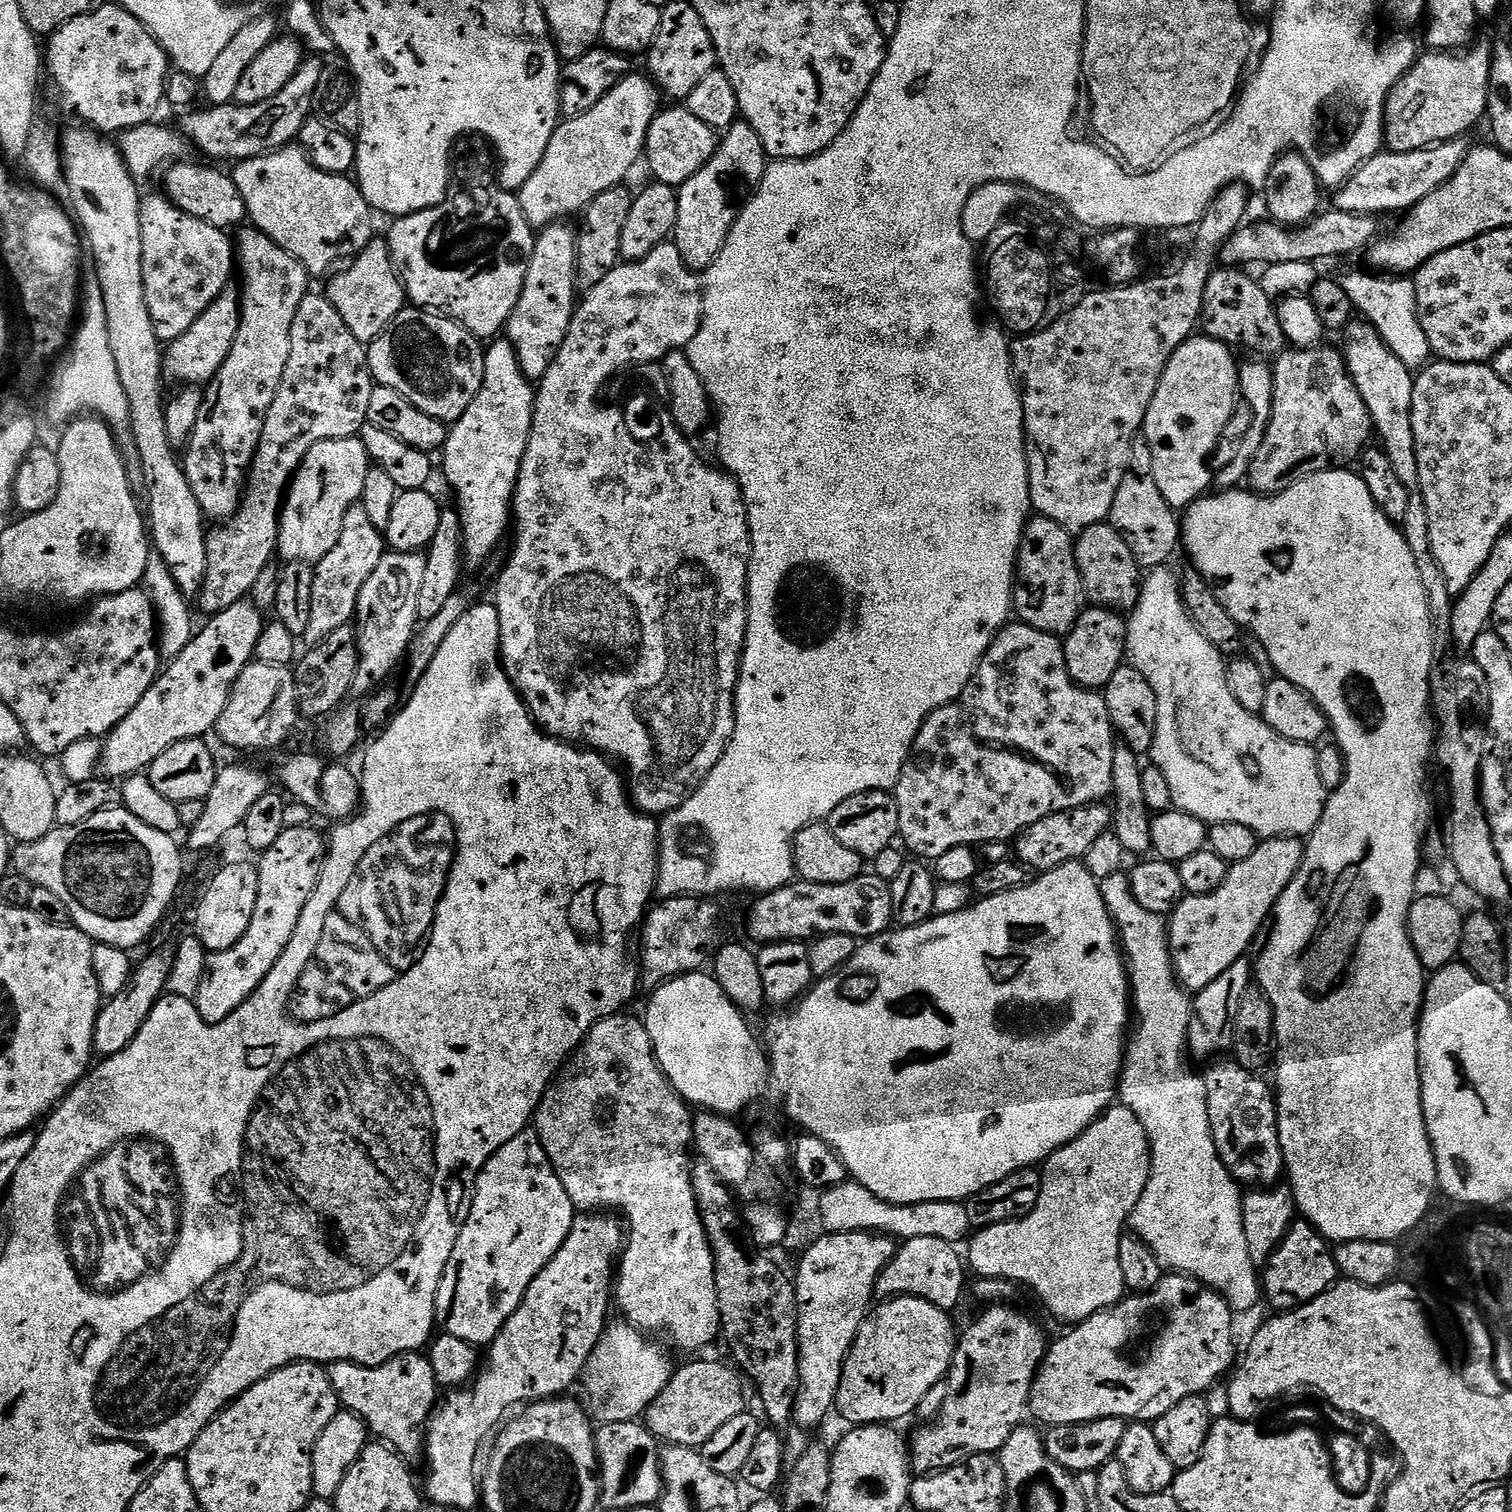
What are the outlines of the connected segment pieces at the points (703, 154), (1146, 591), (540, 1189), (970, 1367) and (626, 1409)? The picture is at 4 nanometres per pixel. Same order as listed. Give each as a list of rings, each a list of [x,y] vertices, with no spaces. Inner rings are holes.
[[[668,106],[657,112],[652,119],[652,125],[648,131],[648,143],[646,145],[646,164],[653,172],[655,179],[661,184],[668,184],[671,188],[679,189],[685,184],[716,152],[718,143],[717,129],[706,126],[686,106]],[[672,107],[672,108],[668,108]]]
[[[1161,566],[1153,568],[1143,577],[1140,587],[1140,598],[1127,617],[1128,638],[1126,641],[1126,660],[1131,667],[1138,671],[1150,682],[1150,686],[1156,695],[1158,702],[1158,722],[1156,723],[1156,737],[1152,743],[1150,753],[1151,763],[1162,774],[1166,774],[1166,782],[1170,782],[1170,794],[1172,795],[1173,805],[1179,811],[1197,816],[1205,824],[1211,826],[1214,824],[1229,824],[1238,822],[1238,826],[1250,826],[1258,838],[1265,840],[1277,840],[1280,836],[1294,836],[1297,838],[1307,838],[1312,835],[1312,831],[1318,826],[1318,822],[1324,813],[1324,805],[1328,803],[1330,795],[1329,789],[1324,789],[1326,777],[1320,770],[1320,757],[1315,747],[1307,744],[1299,744],[1293,740],[1282,738],[1274,729],[1264,721],[1263,715],[1256,716],[1249,705],[1238,702],[1234,698],[1234,690],[1230,690],[1228,681],[1228,664],[1224,656],[1219,652],[1217,645],[1208,637],[1208,633],[1192,620],[1191,613],[1188,612],[1187,605],[1184,604],[1184,593],[1182,591],[1182,580],[1179,575],[1175,576],[1171,572],[1171,567]]]
[[[525,1130],[518,1133],[514,1138],[510,1138],[510,1142],[506,1142],[506,1146],[502,1146],[484,1163],[484,1171],[477,1175],[476,1190],[472,1198],[472,1209],[462,1226],[462,1234],[458,1234],[458,1242],[454,1242],[454,1254],[450,1254],[450,1262],[446,1262],[446,1270],[442,1274],[441,1293],[448,1294],[448,1292],[452,1292],[452,1297],[448,1300],[447,1335],[454,1338],[462,1338],[462,1342],[473,1346],[487,1346],[491,1344],[492,1339],[504,1328],[504,1324],[510,1318],[510,1314],[514,1314],[514,1310],[518,1310],[518,1306],[522,1302],[530,1282],[534,1282],[534,1278],[538,1273],[546,1267],[554,1258],[554,1254],[558,1254],[558,1250],[564,1245],[577,1215],[578,1210],[570,1202],[570,1194],[566,1194],[566,1186],[562,1186],[562,1182],[558,1178],[558,1174],[554,1170],[554,1166],[550,1162],[550,1158],[546,1154],[546,1150],[535,1131]]]
[[[988,1306],[984,1313],[956,1341],[956,1352],[948,1368],[942,1410],[935,1420],[925,1423],[910,1436],[910,1468],[916,1474],[931,1474],[951,1468],[969,1456],[996,1454],[1015,1428],[1021,1427],[1020,1420],[1029,1411],[1028,1399],[1032,1393],[1032,1383],[1036,1371],[1044,1361],[1046,1340],[1044,1332],[1036,1320],[1031,1320],[1024,1312],[1008,1306]]]
[[[612,1322],[605,1327],[604,1333],[600,1336],[600,1341],[594,1346],[594,1350],[584,1367],[582,1385],[584,1384],[589,1398],[592,1399],[593,1409],[591,1408],[591,1411],[594,1413],[594,1420],[597,1425],[630,1422],[631,1420],[639,1421],[650,1406],[650,1402],[654,1402],[654,1398],[668,1385],[674,1371],[674,1364],[668,1361],[667,1354],[669,1355],[669,1353],[655,1339],[636,1331],[627,1322],[619,1323]]]

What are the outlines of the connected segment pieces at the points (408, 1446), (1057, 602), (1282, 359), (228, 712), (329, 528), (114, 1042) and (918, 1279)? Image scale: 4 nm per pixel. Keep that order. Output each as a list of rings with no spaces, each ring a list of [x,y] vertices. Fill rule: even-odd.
[[[403,1352],[378,1366],[337,1360],[327,1365],[327,1369],[330,1386],[334,1386],[334,1394],[341,1405],[362,1417],[377,1441],[395,1448],[408,1462],[425,1451],[428,1422],[438,1407],[436,1375],[427,1355]]]
[[[1039,514],[1025,523],[1024,535],[1020,537],[1020,552],[1016,556],[1016,583],[1012,599],[1015,615],[1023,623],[1061,638],[1071,632],[1086,607],[1086,593],[1076,561],[1073,533]]]
[[[1324,347],[1285,350],[1275,357],[1272,370],[1274,402],[1270,422],[1250,469],[1251,487],[1261,494],[1286,490],[1294,482],[1315,472],[1347,469],[1363,457],[1370,444],[1368,439],[1373,439],[1374,429],[1366,402],[1362,402],[1362,394],[1358,394],[1358,386],[1354,386],[1341,349]]]
[[[248,664],[238,674],[226,710],[218,718],[214,729],[224,744],[241,748],[244,752],[260,752],[263,748],[280,748],[292,736],[298,717],[296,698],[296,674],[291,667],[282,664]]]
[[[354,436],[318,442],[318,446],[306,454],[280,510],[280,536],[276,547],[281,561],[315,565],[334,550],[346,514],[352,505],[360,503],[369,467],[370,457],[363,439]]]
[[[171,951],[158,952],[154,956],[148,957],[144,965],[141,968],[139,965],[139,968],[135,971],[132,983],[128,985],[126,991],[111,997],[103,1005],[96,1023],[95,1047],[95,1051],[101,1057],[107,1058],[118,1054],[122,1050],[126,1050],[126,1046],[130,1046],[130,1042],[134,1042],[138,1030],[142,1030],[146,1018],[154,1010],[156,1003],[161,996],[165,995],[166,989],[169,987],[173,963],[174,956]]]
[[[910,1238],[903,1241],[896,1249],[896,1257],[886,1265],[877,1278],[875,1295],[880,1298],[922,1298],[942,1311],[951,1313],[952,1308],[958,1307],[960,1299],[964,1296],[964,1272],[966,1273],[965,1261],[956,1250],[956,1244],[943,1241],[942,1238]]]

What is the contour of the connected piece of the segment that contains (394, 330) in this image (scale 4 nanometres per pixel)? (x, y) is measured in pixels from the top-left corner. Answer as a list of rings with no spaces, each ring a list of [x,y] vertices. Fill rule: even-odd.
[[[405,306],[367,350],[373,381],[379,387],[398,390],[430,418],[460,420],[484,388],[485,345],[458,321],[435,310]]]

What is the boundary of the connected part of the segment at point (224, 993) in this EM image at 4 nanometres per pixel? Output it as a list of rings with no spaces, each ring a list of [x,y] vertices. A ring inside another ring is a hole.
[[[285,827],[284,832],[278,834],[278,842],[274,842],[274,846],[270,846],[267,852],[259,857],[258,903],[254,906],[254,918],[250,918],[250,927],[246,934],[242,934],[241,941],[230,946],[230,950],[213,952],[207,957],[204,979],[201,980],[200,990],[194,997],[198,1014],[202,1014],[207,1024],[221,1024],[259,990],[264,979],[282,958],[286,946],[290,946],[290,938],[294,938],[294,930],[298,930],[298,918],[302,918],[302,910],[306,910],[306,902],[314,894],[324,861],[328,859],[328,845],[325,837],[320,837],[314,829],[292,827]]]

